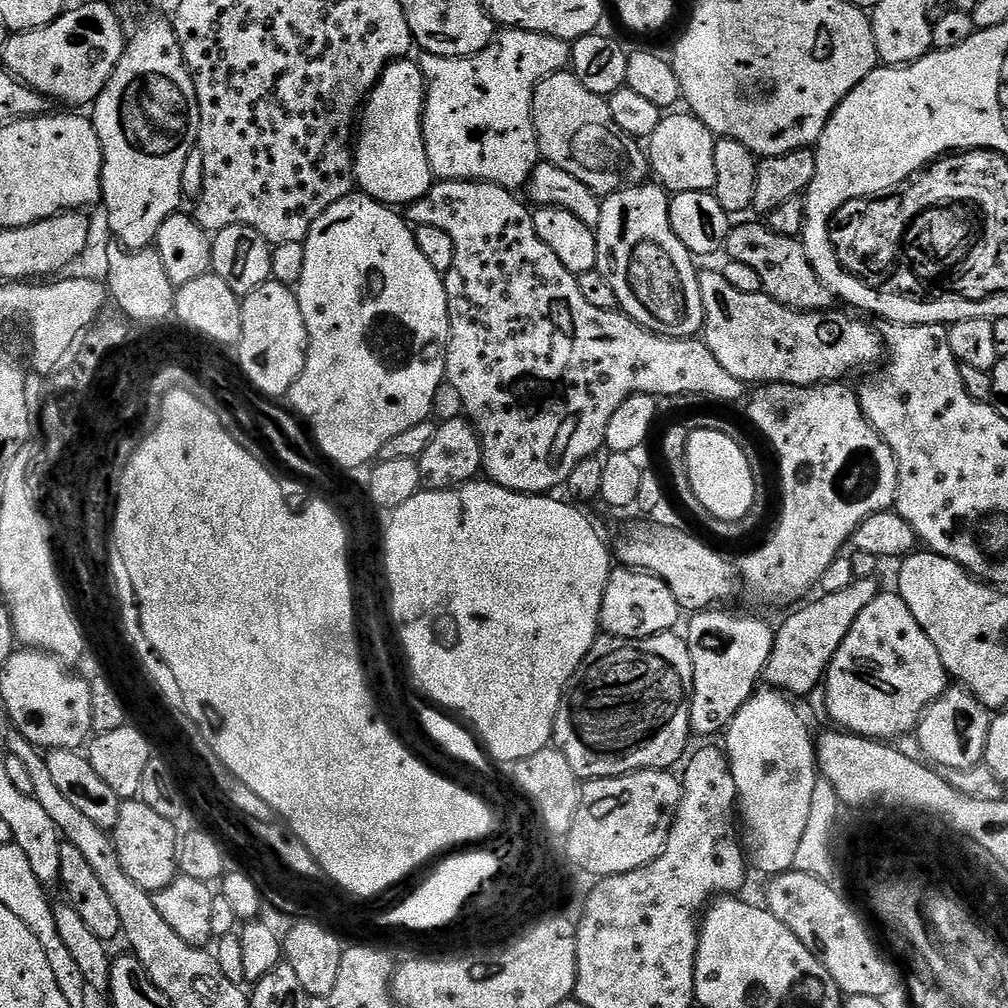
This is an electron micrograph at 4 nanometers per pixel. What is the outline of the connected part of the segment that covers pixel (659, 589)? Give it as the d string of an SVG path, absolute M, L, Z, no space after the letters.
M613 567L600 607L600 626L609 637L618 640L645 640L673 631L680 616L682 617L682 609L678 606L670 586L666 586L662 578L649 572L641 572L638 568Z

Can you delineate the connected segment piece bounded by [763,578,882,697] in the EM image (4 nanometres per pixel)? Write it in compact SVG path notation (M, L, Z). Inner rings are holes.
M872 578L856 579L846 586L846 590L838 590L838 594L829 596L821 595L820 600L813 604L805 603L800 606L805 608L790 613L784 625L775 629L774 646L764 668L763 679L769 680L773 689L793 697L804 696L815 688L817 691L828 671L828 663L834 658L838 646L842 646L850 626L854 626L854 618L858 618L858 614L862 614L862 610L866 610L866 606L870 606L870 602L880 595L882 588L876 582Z

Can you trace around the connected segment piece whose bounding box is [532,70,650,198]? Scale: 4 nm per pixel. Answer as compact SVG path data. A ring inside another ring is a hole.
M571 71L551 72L537 84L532 95L532 121L541 157L590 186L601 198L649 179L650 165L645 149L617 130L607 99L586 90Z

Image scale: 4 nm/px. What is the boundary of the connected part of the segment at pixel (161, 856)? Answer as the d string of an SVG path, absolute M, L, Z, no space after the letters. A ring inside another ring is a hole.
M128 798L120 805L118 822L114 829L114 847L120 859L122 870L134 883L142 886L149 894L155 894L178 876L178 834L177 825L162 818L162 814L150 810L138 798Z

